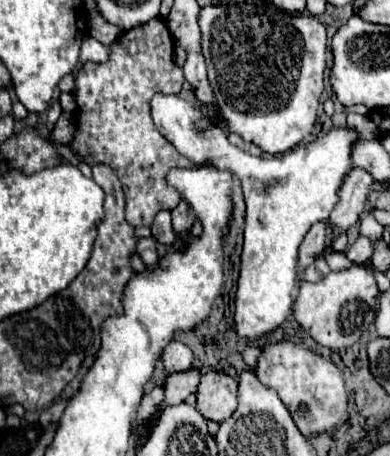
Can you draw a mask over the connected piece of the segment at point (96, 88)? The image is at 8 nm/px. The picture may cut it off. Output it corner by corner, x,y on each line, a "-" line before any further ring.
155,17
141,27
125,31
111,43
105,63
83,63
75,79
77,135
73,143
69,143
69,149
91,167
93,163
105,163
117,173
127,201
125,219
133,227
151,225
157,211
173,211
179,205
181,193
167,183
167,173
173,167
197,167
153,127
149,111
149,99
153,99
155,93
179,95
183,91
185,75
175,63
173,49
175,43
169,35
167,21

